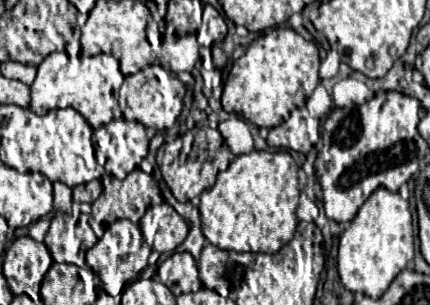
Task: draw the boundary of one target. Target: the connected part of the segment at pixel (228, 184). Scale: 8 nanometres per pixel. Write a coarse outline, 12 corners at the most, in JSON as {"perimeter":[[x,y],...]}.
{"perimeter":[[288,152],[240,154],[200,194],[220,250],[278,252],[296,232]]}

